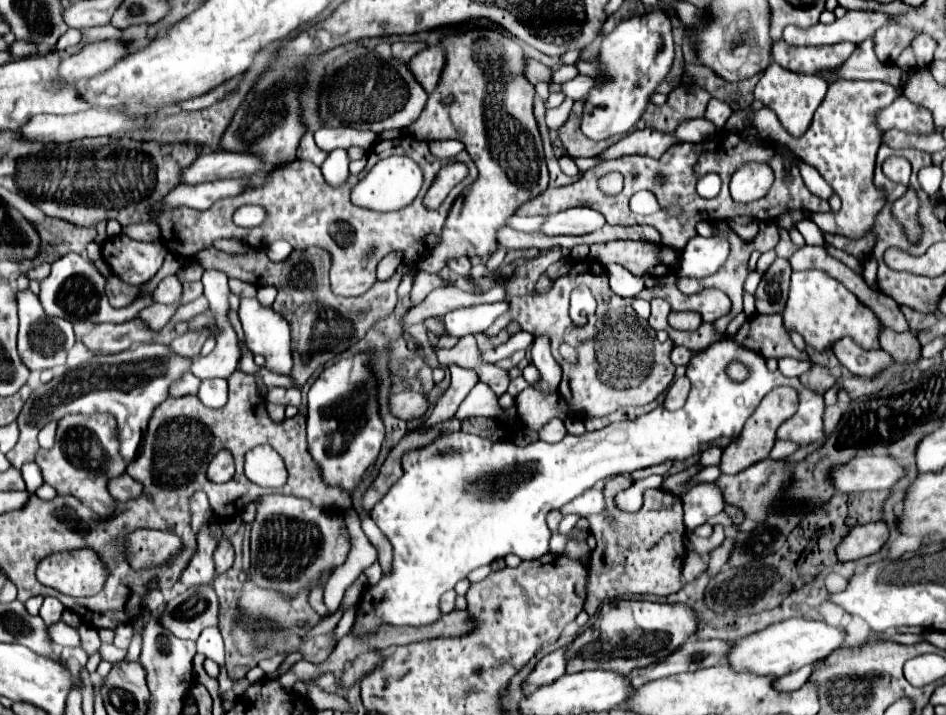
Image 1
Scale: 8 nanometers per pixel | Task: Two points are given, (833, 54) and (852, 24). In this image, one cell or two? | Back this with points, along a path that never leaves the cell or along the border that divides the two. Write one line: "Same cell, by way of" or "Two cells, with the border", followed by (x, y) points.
Two cells, with the border (782, 39), (786, 43), (788, 43), (789, 46), (796, 47), (821, 47), (833, 45), (842, 41), (851, 41), (852, 43), (855, 43), (857, 46)

